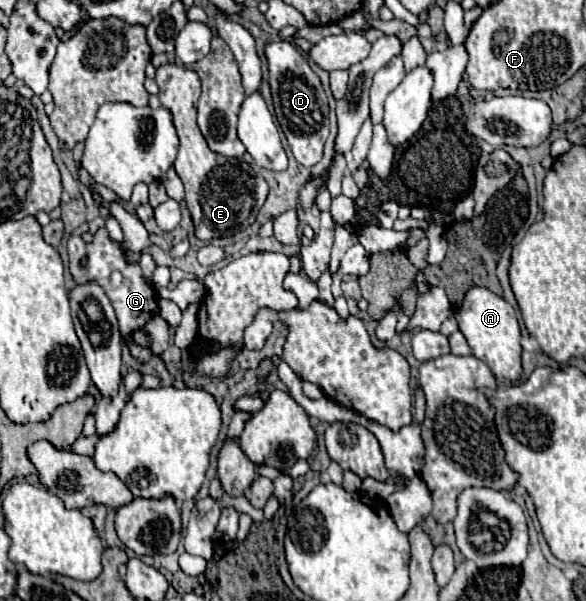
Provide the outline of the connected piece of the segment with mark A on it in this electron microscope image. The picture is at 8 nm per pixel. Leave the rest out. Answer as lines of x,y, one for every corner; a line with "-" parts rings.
473,287
467,291
463,305
455,313
459,331
465,335
473,355
481,359
497,377
505,377
511,383
521,379
521,329
515,309
499,295
485,287

